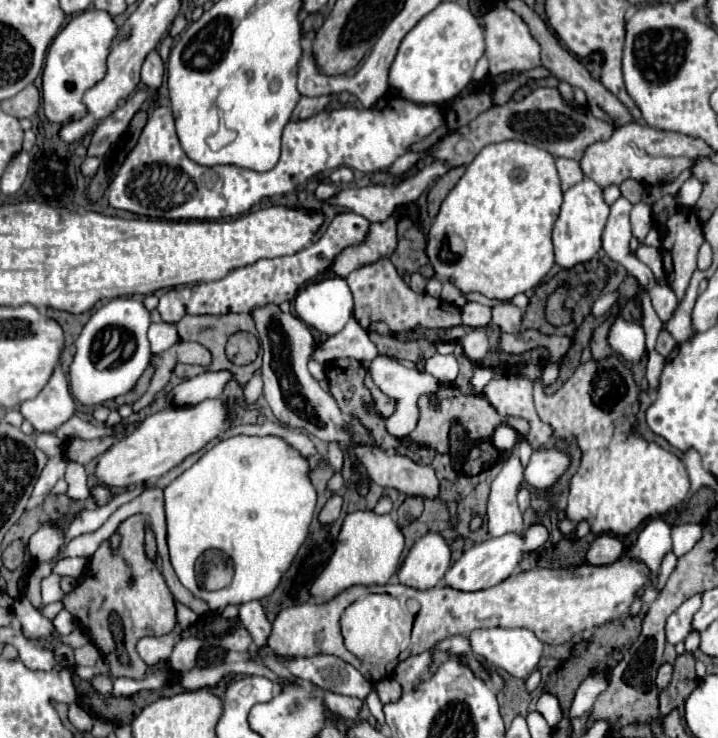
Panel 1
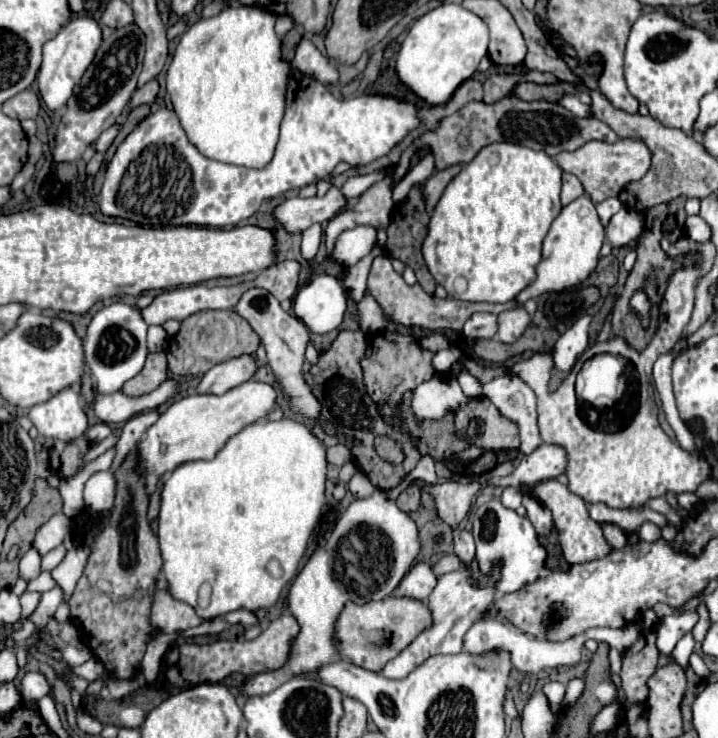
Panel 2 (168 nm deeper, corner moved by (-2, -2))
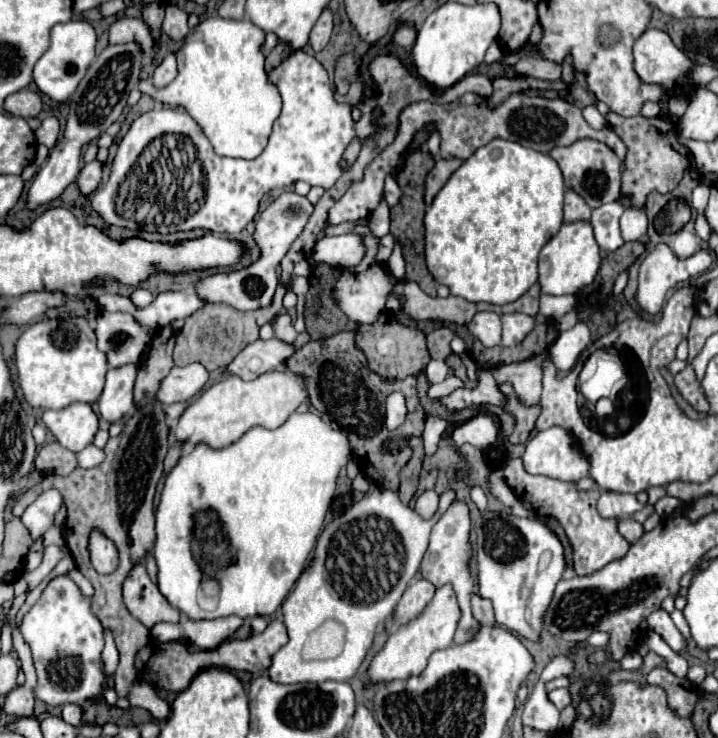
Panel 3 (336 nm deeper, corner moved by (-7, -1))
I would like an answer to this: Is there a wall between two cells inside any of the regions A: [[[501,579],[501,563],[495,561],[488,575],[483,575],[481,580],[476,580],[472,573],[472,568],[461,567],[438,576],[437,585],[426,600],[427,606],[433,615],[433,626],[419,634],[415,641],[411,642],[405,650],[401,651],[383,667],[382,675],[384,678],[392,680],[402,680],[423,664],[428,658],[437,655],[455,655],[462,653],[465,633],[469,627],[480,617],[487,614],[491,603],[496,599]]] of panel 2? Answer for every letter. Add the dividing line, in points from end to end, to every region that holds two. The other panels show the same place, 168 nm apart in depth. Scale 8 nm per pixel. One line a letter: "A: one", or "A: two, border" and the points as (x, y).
A: one

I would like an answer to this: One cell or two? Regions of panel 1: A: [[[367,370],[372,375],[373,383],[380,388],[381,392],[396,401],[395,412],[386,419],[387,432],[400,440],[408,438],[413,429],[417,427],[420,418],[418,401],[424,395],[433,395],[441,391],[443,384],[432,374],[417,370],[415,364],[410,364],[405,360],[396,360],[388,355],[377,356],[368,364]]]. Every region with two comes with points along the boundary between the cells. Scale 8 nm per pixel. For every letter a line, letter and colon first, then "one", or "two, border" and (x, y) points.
A: one

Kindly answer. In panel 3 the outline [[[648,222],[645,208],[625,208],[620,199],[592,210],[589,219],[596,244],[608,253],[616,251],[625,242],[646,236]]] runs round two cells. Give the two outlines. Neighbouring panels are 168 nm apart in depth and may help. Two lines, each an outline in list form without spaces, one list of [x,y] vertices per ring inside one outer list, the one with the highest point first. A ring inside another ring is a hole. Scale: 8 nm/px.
[[[619,199],[592,210],[589,223],[592,225],[596,244],[600,246],[601,250],[611,253],[624,245],[625,241],[619,226],[619,219],[624,208]]]
[[[624,208],[623,214],[619,219],[619,226],[624,241],[638,241],[646,236],[648,222],[649,220],[647,219],[645,208]]]

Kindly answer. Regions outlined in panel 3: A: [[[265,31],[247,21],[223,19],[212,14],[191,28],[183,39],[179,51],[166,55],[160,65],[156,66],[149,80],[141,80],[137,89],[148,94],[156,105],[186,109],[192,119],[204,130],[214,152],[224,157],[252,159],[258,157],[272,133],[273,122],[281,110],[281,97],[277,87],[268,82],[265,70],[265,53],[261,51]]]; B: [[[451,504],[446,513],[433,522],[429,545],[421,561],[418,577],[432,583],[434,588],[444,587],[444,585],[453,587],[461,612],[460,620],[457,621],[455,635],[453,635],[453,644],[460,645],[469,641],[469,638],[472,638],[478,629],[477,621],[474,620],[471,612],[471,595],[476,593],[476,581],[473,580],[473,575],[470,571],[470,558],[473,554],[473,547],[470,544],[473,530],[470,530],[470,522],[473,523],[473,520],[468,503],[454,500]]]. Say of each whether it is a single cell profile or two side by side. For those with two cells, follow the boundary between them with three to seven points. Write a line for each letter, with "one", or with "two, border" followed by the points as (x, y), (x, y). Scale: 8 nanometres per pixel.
A: two, border (176, 54), (177, 72), (168, 84), (158, 87), (150, 79)
B: one

